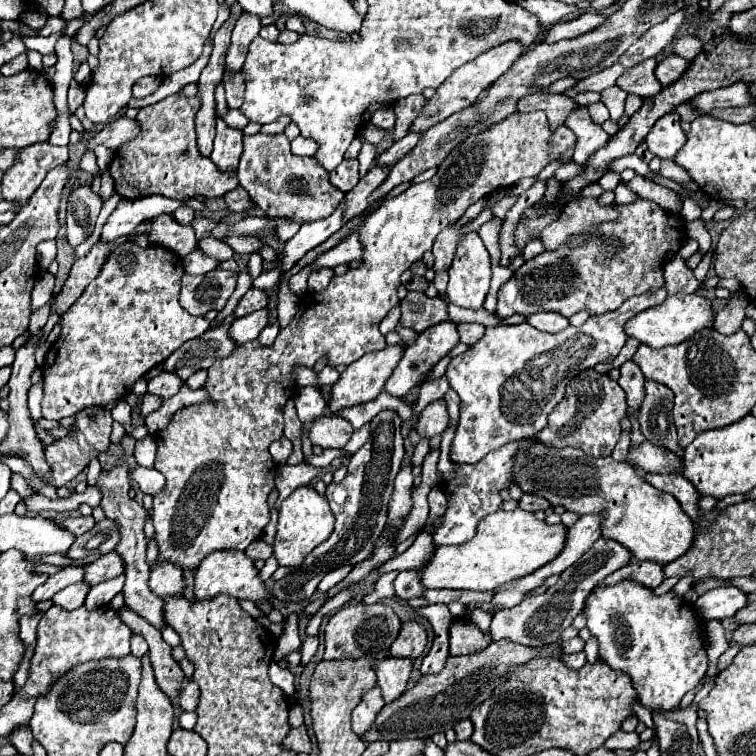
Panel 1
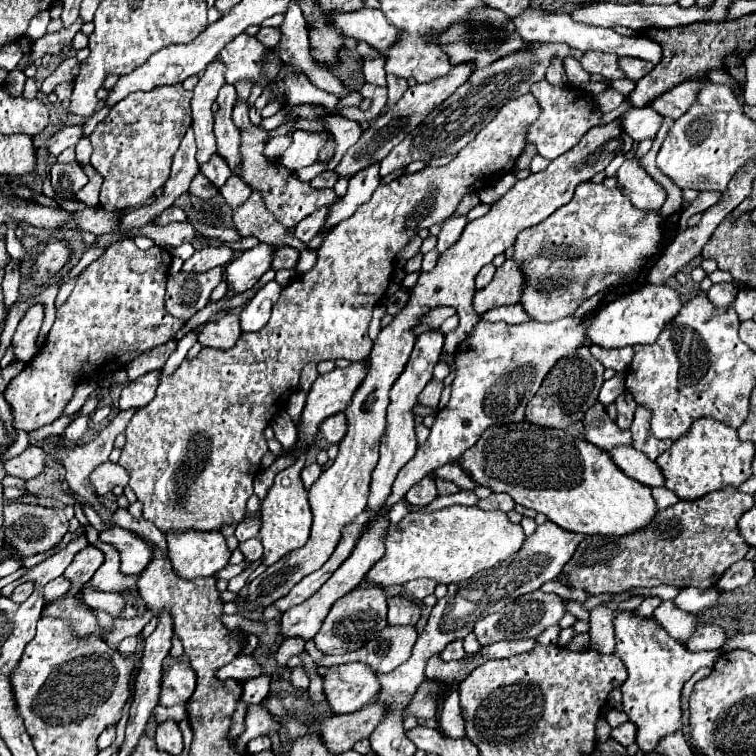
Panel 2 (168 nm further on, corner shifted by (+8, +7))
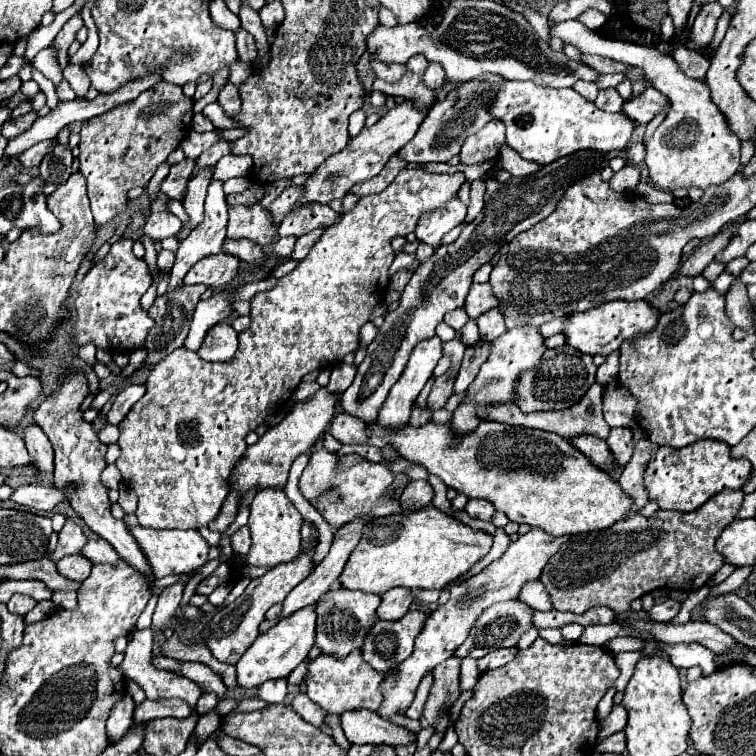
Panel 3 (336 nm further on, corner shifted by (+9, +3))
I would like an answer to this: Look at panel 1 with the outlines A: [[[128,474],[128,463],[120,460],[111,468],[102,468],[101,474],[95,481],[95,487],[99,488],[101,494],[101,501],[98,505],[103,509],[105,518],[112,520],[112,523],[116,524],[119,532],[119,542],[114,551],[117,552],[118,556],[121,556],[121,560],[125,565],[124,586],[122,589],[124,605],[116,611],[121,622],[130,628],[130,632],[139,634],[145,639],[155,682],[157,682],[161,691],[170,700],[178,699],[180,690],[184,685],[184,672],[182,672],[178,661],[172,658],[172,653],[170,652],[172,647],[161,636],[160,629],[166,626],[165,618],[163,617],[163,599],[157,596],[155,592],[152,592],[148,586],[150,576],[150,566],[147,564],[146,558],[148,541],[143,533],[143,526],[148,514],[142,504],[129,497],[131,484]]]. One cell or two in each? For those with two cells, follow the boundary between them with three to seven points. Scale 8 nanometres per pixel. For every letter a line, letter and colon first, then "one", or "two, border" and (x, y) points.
A: two, border (123, 605), (130, 607), (138, 615), (144, 617), (159, 629)

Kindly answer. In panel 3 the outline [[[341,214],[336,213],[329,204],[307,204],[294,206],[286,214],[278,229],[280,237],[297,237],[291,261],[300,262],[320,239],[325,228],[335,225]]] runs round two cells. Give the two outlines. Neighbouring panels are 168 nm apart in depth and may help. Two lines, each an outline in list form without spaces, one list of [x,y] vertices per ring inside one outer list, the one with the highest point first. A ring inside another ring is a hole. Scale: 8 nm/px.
[[[307,204],[294,206],[286,214],[278,229],[280,237],[300,238],[305,233],[315,232],[319,228],[328,228],[340,220],[341,214],[336,213],[329,204]]]
[[[319,228],[316,229],[315,232],[305,233],[302,237],[297,238],[294,250],[289,256],[291,261],[302,261],[302,259],[308,254],[308,251],[310,251],[311,247],[313,247],[314,243],[320,239],[320,236],[324,231],[325,228]]]

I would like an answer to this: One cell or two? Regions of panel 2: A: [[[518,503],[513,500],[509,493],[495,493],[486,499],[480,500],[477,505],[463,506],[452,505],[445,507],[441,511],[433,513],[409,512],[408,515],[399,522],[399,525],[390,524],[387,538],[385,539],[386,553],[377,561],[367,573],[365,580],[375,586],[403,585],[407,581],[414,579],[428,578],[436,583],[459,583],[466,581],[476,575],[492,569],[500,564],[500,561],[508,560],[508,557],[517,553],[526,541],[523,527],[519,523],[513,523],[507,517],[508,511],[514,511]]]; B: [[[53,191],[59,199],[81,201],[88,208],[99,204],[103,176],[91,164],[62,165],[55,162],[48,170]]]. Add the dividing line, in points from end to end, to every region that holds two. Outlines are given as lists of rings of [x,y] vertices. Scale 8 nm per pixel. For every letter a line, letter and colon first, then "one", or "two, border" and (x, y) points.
A: two, border (477, 505), (483, 509), (498, 508), (506, 511)
B: two, border (82, 167), (87, 181), (75, 194), (78, 200)

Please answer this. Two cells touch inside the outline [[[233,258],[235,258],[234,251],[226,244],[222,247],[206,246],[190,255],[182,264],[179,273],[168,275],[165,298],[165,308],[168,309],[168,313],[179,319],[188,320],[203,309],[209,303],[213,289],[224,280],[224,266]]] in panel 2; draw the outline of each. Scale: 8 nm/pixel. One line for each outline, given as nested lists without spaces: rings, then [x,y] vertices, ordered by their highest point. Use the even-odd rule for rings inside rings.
[[[226,244],[222,247],[206,246],[190,255],[182,264],[182,270],[202,273],[213,267],[226,266],[233,258],[235,258],[234,251]]]
[[[224,266],[213,267],[209,271],[179,271],[168,275],[165,308],[182,320],[193,317],[210,301],[213,289],[224,280]]]

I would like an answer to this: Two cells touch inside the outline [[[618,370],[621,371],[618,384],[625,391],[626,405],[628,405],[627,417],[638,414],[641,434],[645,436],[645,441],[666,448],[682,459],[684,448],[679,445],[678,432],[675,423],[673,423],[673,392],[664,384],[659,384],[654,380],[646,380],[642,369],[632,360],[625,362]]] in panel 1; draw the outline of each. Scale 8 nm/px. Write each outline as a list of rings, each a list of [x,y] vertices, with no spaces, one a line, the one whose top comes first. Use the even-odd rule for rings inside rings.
[[[628,360],[618,368],[620,370],[619,386],[625,391],[627,417],[638,414],[646,396],[645,381],[642,369],[640,369],[634,361]]]
[[[654,380],[645,381],[646,396],[638,412],[641,434],[650,444],[666,448],[682,459],[684,448],[679,445],[673,423],[673,392]]]

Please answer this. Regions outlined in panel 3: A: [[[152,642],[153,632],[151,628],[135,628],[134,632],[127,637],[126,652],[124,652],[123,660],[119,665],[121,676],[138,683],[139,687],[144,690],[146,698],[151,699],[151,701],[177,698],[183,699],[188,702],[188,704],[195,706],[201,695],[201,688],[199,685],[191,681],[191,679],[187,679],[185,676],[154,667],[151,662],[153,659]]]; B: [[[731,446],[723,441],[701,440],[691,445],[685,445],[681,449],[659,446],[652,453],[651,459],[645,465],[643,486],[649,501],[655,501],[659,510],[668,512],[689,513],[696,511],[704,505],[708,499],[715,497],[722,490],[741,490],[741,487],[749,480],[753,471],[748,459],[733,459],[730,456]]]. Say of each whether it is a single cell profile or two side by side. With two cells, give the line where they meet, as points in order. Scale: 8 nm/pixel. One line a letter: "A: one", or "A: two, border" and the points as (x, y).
A: one
B: one

